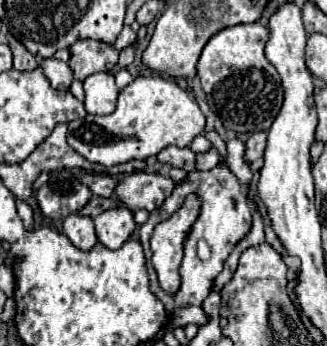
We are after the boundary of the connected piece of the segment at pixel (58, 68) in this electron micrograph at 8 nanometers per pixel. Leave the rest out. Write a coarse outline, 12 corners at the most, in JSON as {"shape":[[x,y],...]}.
{"shape":[[45,58],[41,68],[53,88],[69,90],[73,72],[69,64]]}

